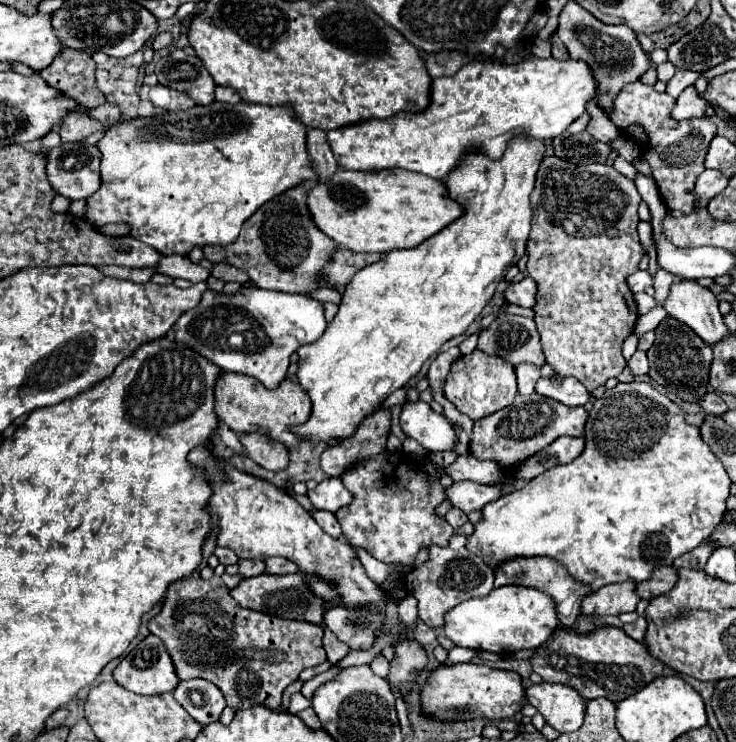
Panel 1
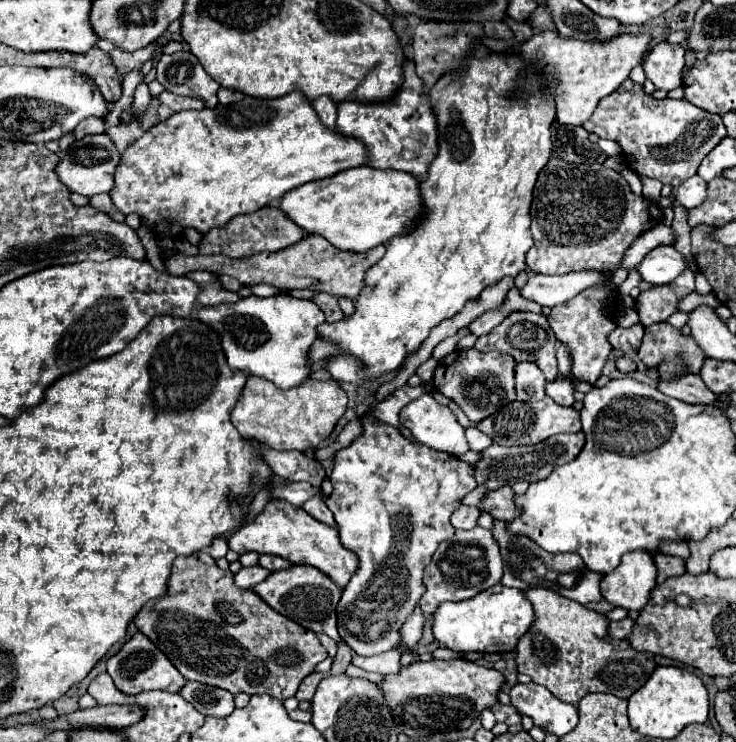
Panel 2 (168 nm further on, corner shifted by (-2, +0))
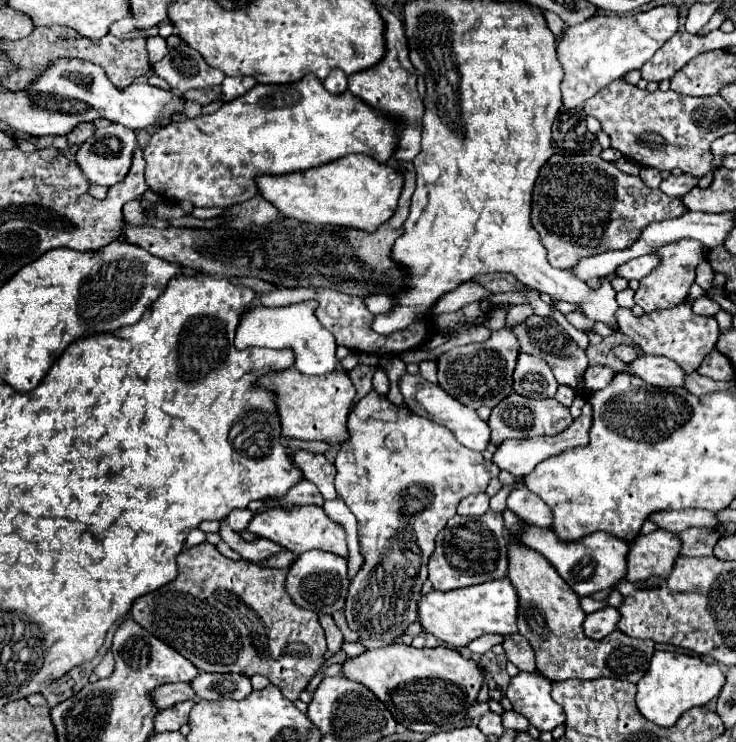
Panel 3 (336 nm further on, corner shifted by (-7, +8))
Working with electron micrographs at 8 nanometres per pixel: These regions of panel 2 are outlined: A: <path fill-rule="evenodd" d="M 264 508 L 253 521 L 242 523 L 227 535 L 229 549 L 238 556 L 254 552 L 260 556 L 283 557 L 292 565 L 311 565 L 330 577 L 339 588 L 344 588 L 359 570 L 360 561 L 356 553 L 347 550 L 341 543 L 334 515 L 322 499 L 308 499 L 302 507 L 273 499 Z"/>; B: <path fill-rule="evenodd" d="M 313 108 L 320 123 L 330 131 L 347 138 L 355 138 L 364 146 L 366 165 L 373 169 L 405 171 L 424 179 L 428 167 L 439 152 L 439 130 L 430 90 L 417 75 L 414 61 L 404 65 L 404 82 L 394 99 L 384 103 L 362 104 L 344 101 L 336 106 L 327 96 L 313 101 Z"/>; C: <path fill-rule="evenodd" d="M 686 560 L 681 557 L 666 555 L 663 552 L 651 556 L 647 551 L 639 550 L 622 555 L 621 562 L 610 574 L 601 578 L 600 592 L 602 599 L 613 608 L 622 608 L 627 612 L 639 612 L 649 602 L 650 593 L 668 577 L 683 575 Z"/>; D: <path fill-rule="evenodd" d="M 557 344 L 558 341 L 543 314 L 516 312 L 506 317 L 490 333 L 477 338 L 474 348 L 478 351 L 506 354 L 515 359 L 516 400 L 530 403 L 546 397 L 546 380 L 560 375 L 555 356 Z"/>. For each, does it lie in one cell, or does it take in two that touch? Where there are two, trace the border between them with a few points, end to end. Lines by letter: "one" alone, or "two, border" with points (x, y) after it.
A: two, border (301, 508), (324, 524), (335, 527)
B: two, border (337, 106), (334, 119), (336, 131)
C: two, border (653, 556), (652, 560), (656, 570), (656, 585)
D: two, border (516, 363), (520, 361), (534, 362), (546, 379)

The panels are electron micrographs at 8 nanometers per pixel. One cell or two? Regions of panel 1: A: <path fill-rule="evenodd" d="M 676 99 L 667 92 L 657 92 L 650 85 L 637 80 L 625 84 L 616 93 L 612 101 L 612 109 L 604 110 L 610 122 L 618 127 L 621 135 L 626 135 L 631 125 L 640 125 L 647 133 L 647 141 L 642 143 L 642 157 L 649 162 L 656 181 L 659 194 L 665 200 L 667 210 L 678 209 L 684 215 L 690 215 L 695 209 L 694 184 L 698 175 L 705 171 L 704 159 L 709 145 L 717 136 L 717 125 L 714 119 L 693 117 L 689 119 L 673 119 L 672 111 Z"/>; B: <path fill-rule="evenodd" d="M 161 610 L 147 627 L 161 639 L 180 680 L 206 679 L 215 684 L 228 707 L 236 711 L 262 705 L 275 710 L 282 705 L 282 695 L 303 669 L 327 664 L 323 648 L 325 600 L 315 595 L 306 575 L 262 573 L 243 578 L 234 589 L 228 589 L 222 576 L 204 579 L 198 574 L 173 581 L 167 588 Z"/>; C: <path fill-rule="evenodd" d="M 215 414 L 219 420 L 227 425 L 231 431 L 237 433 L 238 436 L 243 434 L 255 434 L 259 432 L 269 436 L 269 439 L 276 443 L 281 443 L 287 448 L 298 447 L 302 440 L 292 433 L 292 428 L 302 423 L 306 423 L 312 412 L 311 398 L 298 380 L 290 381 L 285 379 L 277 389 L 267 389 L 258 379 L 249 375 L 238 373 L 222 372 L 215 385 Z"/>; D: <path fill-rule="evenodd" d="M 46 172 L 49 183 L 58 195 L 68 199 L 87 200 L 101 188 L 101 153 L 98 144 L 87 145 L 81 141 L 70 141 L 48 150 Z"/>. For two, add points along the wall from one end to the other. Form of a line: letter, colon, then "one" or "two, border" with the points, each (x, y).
A: one
B: two, border (230, 590), (229, 593), (245, 608), (259, 610), (281, 618), (305, 620), (323, 626)
C: one
D: one

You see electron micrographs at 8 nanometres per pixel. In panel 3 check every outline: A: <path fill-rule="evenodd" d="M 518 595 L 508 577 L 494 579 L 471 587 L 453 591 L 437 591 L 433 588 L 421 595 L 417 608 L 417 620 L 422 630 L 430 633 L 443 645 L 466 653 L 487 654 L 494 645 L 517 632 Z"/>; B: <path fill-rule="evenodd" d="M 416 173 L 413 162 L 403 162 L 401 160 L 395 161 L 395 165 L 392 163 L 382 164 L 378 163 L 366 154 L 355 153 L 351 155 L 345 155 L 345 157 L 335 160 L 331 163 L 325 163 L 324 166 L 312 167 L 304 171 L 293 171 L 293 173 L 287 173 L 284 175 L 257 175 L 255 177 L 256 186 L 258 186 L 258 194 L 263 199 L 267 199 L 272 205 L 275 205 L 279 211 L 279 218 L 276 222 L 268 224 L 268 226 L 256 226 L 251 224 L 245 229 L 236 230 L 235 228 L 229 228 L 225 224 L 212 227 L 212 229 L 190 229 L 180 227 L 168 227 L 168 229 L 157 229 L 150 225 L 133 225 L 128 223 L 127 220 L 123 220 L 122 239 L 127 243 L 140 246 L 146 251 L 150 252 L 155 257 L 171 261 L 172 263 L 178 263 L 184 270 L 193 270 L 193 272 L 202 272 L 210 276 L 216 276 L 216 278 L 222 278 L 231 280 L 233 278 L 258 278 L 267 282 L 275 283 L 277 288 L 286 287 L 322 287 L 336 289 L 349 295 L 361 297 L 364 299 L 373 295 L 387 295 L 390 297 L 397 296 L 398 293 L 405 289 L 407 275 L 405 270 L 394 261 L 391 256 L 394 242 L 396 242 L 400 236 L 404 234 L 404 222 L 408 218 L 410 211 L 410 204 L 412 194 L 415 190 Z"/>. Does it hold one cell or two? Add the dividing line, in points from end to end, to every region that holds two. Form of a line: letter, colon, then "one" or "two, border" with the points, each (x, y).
A: two, border (505, 637), (499, 633), (486, 633), (472, 640), (465, 649)
B: two, border (395, 164), (403, 176), (403, 185), (394, 212), (374, 230), (315, 224), (280, 215)

